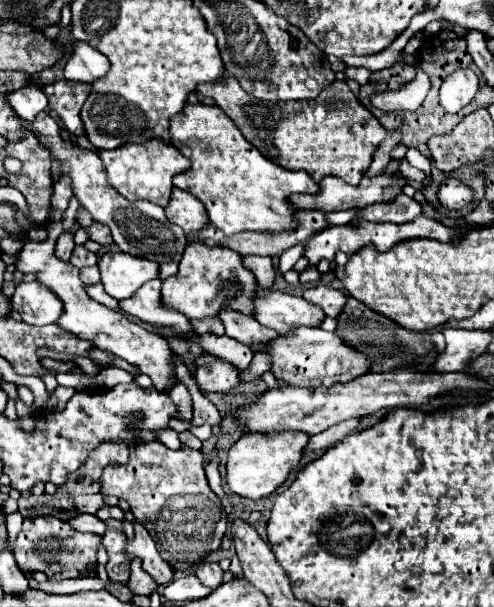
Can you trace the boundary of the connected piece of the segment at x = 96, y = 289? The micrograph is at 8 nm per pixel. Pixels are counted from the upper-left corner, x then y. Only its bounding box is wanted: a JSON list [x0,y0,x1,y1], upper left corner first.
[85,283,119,311]

